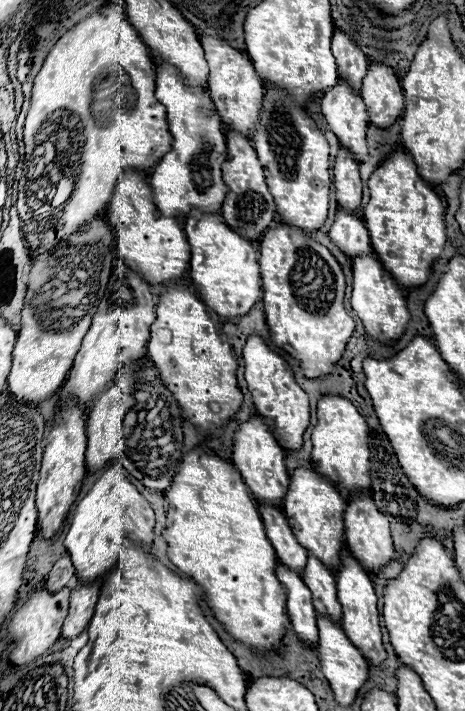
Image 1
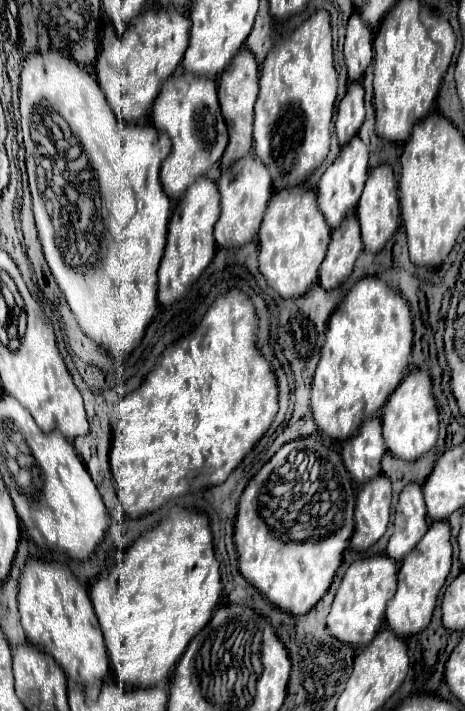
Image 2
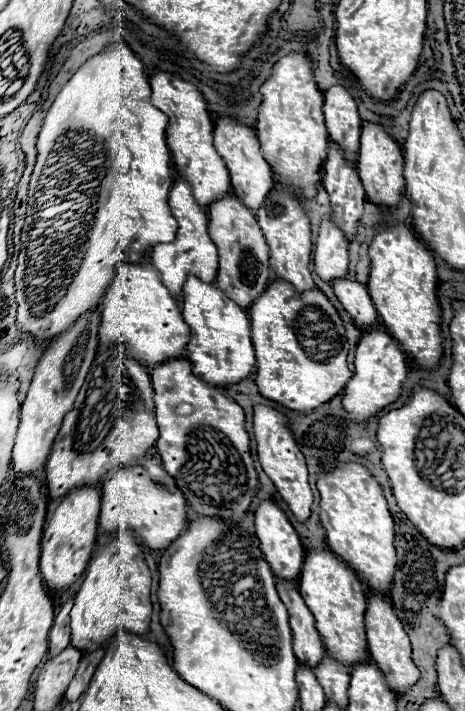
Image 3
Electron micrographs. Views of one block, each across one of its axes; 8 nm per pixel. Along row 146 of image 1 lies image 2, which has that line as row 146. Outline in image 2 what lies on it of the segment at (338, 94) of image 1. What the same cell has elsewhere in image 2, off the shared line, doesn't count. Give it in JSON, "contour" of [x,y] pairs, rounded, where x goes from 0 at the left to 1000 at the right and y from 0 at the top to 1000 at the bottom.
{"contour":[[[766,191],[731,211],[731,219],[692,245],[684,256],[684,293],[697,301],[710,321],[727,321],[740,304],[748,304],[748,298],[766,298],[787,250],[791,250],[791,205]]]}

